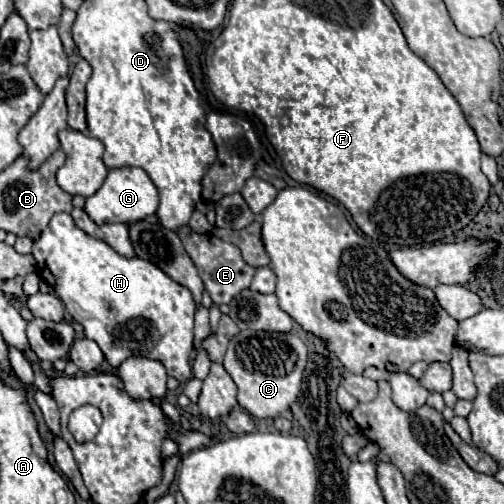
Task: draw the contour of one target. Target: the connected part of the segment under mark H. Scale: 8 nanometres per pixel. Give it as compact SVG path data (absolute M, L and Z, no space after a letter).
M54 214L48 228L42 232L42 236L34 242L32 250L36 258L38 276L46 280L46 268L52 274L52 288L56 296L64 302L70 316L84 326L84 336L94 340L100 350L104 352L104 358L110 366L118 368L126 358L130 356L144 356L150 360L158 360L164 364L168 376L178 378L180 382L186 382L192 378L190 368L190 354L194 350L194 312L196 304L192 300L192 294L188 288L174 282L170 276L166 276L160 268L156 268L152 262L142 258L124 258L118 252L114 252L106 242L96 240L82 232L70 214Z

